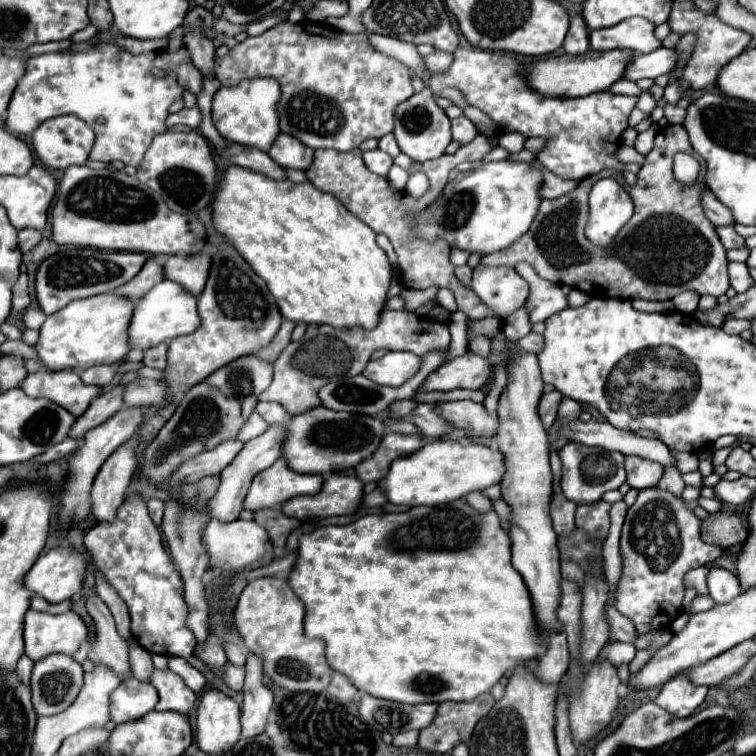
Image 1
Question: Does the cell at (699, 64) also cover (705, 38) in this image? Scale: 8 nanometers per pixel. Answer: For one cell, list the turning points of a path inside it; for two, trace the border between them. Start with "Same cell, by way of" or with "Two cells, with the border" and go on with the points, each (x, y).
Same cell, by way of (698, 61)

